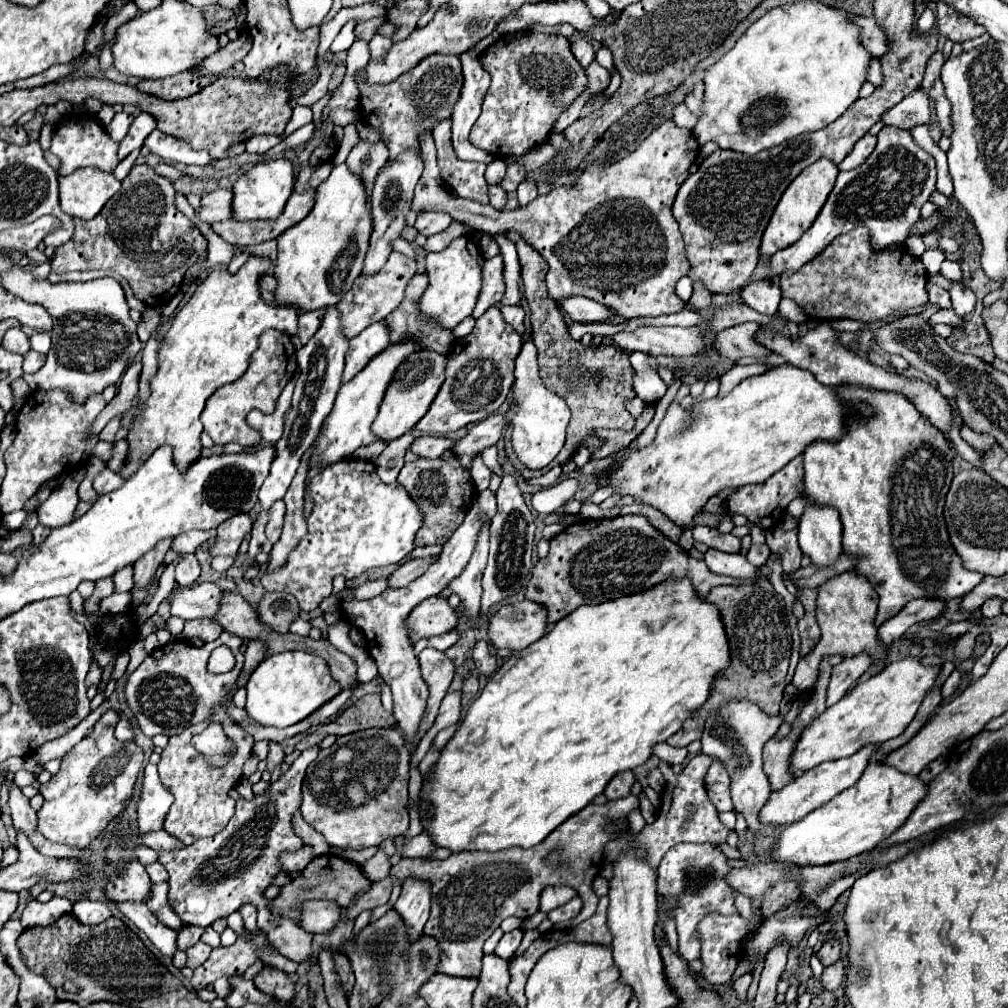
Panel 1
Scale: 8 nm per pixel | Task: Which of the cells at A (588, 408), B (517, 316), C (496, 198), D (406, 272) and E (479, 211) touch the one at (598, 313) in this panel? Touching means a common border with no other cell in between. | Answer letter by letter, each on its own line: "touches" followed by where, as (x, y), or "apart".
A: touches (562, 311)
B: apart
C: apart
D: apart
E: touches (592, 299)

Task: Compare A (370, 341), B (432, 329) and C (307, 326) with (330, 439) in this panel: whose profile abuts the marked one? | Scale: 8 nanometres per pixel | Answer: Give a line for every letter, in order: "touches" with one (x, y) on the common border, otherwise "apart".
A: touches (366, 364)
B: touches (408, 338)
C: apart

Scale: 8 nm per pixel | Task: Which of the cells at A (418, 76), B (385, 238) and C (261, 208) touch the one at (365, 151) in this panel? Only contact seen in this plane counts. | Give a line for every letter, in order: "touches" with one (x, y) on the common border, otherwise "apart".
A: touches (387, 148)
B: touches (375, 179)
C: apart

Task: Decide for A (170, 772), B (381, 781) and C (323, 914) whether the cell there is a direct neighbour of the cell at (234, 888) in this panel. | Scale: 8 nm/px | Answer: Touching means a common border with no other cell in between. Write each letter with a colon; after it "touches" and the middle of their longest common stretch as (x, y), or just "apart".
A: touches (219, 831)
B: touches (304, 778)
C: touches (305, 930)

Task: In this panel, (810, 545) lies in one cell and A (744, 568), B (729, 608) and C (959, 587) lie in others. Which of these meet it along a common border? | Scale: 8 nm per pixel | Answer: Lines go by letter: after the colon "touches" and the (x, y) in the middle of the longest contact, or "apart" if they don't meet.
A: apart
B: apart
C: touches (839, 519)

